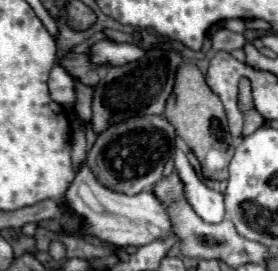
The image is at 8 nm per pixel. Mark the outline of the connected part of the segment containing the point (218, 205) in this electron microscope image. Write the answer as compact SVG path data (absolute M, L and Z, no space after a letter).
M176 150L174 154L174 170L184 184L184 196L192 210L208 224L218 224L224 218L224 196L216 190L210 190L200 174L192 168L186 154Z

